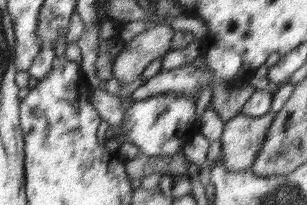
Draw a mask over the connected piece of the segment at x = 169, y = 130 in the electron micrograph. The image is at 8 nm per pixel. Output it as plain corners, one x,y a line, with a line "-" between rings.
159,95
135,102
125,111
119,133
114,137
117,140
118,135
122,135
120,142
133,142
139,154
145,156
177,154
199,132
194,101
193,96

